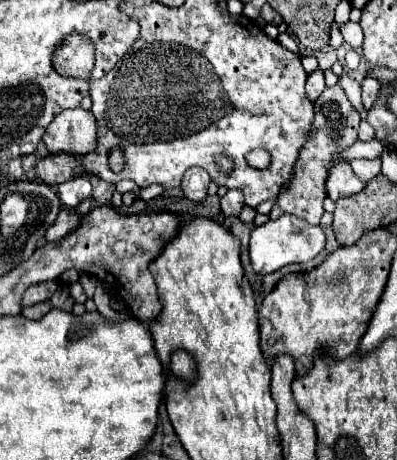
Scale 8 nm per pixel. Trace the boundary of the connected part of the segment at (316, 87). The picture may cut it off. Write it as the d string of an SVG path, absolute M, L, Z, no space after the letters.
M316 69L314 73L308 75L308 81L306 81L306 95L316 101L320 97L320 93L324 91L326 83L324 83L324 71L322 69Z

